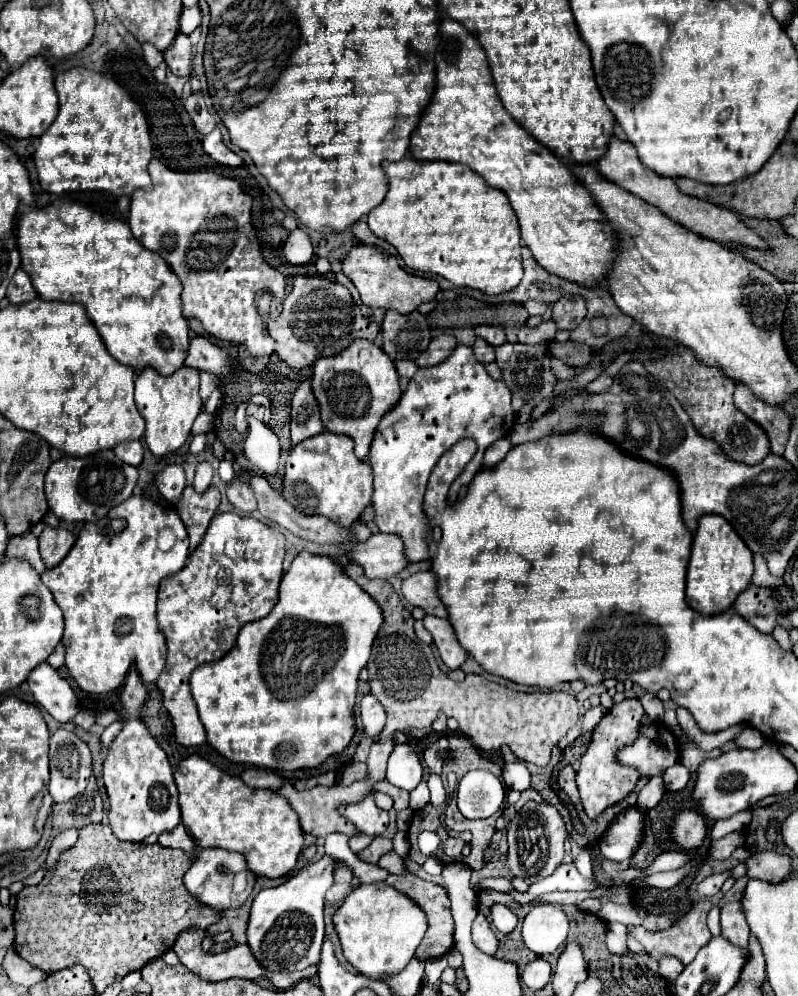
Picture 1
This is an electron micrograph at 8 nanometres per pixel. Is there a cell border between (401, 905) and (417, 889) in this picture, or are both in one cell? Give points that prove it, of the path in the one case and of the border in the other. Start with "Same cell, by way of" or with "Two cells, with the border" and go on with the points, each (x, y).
Two cells, with the border (386, 882), (390, 883), (391, 887), (395, 887), (401, 893), (405, 893), (405, 895), (414, 899), (421, 906), (421, 909), (425, 910), (427, 919)

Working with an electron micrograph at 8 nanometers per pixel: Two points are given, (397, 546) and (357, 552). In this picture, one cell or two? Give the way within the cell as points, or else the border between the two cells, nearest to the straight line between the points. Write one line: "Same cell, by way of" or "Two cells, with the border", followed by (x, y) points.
Same cell, by way of (377, 554)

